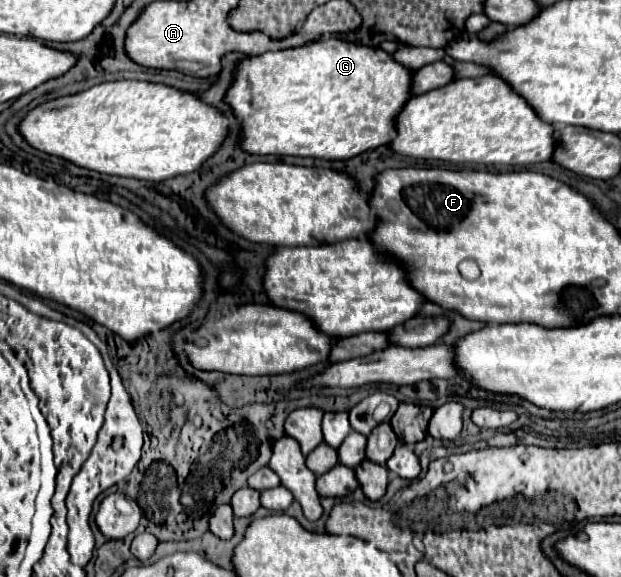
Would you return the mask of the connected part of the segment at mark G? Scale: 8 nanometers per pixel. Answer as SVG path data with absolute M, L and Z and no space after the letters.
M322 38L314 44L300 46L300 48L288 48L288 50L278 50L278 52L266 52L262 56L252 56L240 62L238 72L236 72L236 82L228 90L226 102L234 108L236 116L242 120L242 148L252 154L280 154L280 156L312 156L312 158L326 158L326 160L348 160L354 158L362 152L368 152L372 148L390 144L396 136L396 122L406 106L406 102L412 98L412 82L414 82L414 70L406 68L398 60L392 58L392 54L384 52L382 48L370 48L370 46L360 46L342 38Z

